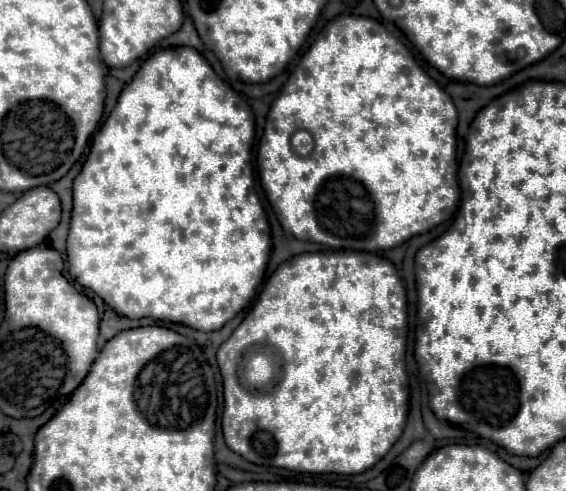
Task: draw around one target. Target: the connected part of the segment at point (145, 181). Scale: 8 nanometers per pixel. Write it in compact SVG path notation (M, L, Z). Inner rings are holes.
M189 46L167 48L155 52L145 60L133 80L123 88L117 106L95 134L91 152L81 174L73 182L73 214L67 234L67 262L69 276L93 290L117 314L127 318L153 318L163 322L179 322L195 330L221 330L235 314L248 309L257 299L269 260L269 226L259 200L255 180L256 154L252 150L255 138L255 118L249 104L231 88L231 114L229 114L229 86L215 74L205 58Z

